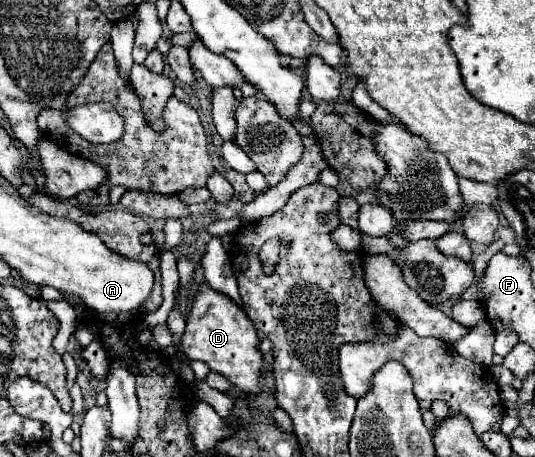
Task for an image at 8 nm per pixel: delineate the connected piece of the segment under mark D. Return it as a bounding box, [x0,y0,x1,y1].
[180,285,264,395]

